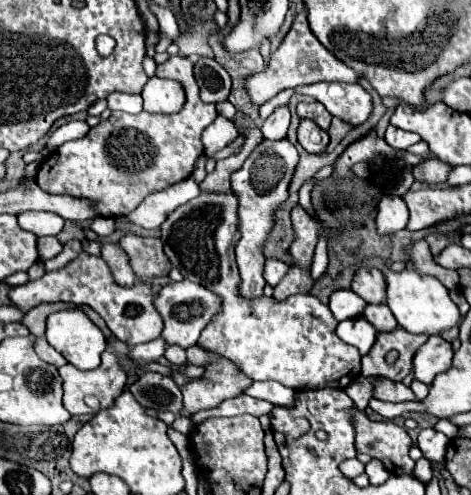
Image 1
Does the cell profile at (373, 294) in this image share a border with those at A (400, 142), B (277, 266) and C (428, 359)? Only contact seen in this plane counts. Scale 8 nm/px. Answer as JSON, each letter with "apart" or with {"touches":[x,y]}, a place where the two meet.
{"A":"apart","B":"apart","C":"apart"}

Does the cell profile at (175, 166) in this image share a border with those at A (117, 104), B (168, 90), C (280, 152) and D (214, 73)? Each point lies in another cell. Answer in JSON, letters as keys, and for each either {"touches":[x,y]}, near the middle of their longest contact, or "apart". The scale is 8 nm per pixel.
{"A":{"touches":[127,112]},"B":{"touches":[184,94]},"C":"apart","D":{"touches":[198,86]}}

